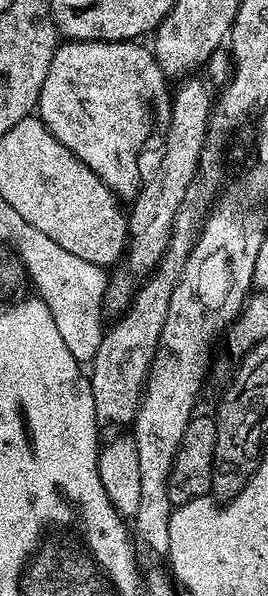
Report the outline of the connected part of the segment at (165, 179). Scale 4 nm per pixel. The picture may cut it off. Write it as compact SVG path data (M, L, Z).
M196 75L185 76L180 83L181 85L176 89L176 94L173 95L172 93L170 97L170 101L172 99L172 118L168 121L168 138L162 141L164 151L162 167L159 168L158 173L152 179L143 182L131 202L130 212L127 214L128 244L126 246L126 262L128 261L128 269L121 271L116 285L112 283L107 286L106 305L109 310L112 308L113 314L116 315L123 314L124 310L128 308L129 300L134 292L132 280L135 279L136 273L141 273L141 275L151 273L162 259L162 255L170 243L170 231L174 225L174 215L178 215L178 207L182 207L182 199L186 196L186 187L190 187L190 183L194 179L196 168L200 162L200 152L204 149L204 143L208 136L208 123L212 116L214 104L213 94L208 94L207 87L196 78Z

